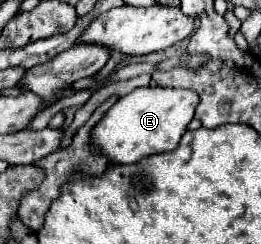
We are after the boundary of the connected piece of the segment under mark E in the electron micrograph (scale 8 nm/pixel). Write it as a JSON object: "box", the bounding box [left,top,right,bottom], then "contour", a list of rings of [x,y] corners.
{"box":[91,87,199,165],"contour":[[[141,87],[123,95],[93,127],[91,145],[107,157],[109,165],[129,165],[147,155],[173,151],[195,115],[199,99],[189,89]]]}

